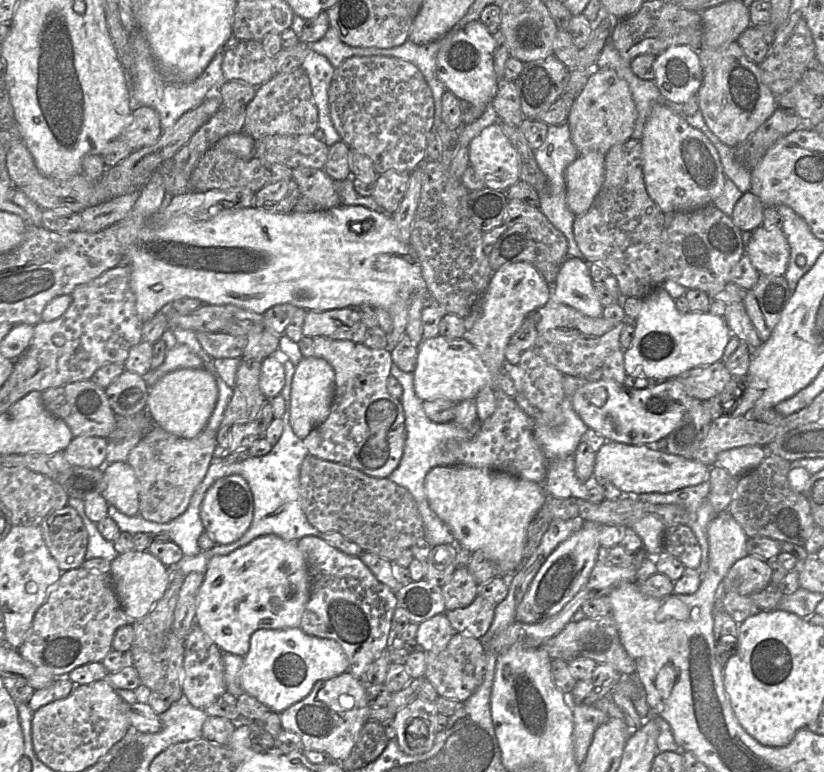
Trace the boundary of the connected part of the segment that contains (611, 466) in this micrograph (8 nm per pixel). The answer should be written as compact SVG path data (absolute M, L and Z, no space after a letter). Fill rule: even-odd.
M606 441L596 453L593 477L598 483L610 482L626 495L643 493L670 493L685 487L696 486L709 480L711 467L695 459L686 459L649 449L646 445L634 446Z

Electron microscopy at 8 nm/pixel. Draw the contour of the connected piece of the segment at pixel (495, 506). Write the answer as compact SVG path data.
M454 464L432 468L425 477L425 491L430 508L449 527L459 546L472 553L480 550L498 562L504 572L514 573L522 565L527 528L547 498L543 484L504 471Z

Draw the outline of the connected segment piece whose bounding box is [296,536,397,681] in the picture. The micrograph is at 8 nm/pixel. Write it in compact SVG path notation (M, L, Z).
M305 536L296 543L305 559L310 588L309 601L299 627L308 635L336 641L349 661L348 672L364 681L366 670L389 646L392 616L397 607L395 591L378 581L359 557L341 552L320 537Z

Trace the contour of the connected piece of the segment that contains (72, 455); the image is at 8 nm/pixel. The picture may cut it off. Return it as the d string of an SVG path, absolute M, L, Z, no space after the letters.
M98 436L73 437L63 450L71 466L102 468L107 454L108 440Z

